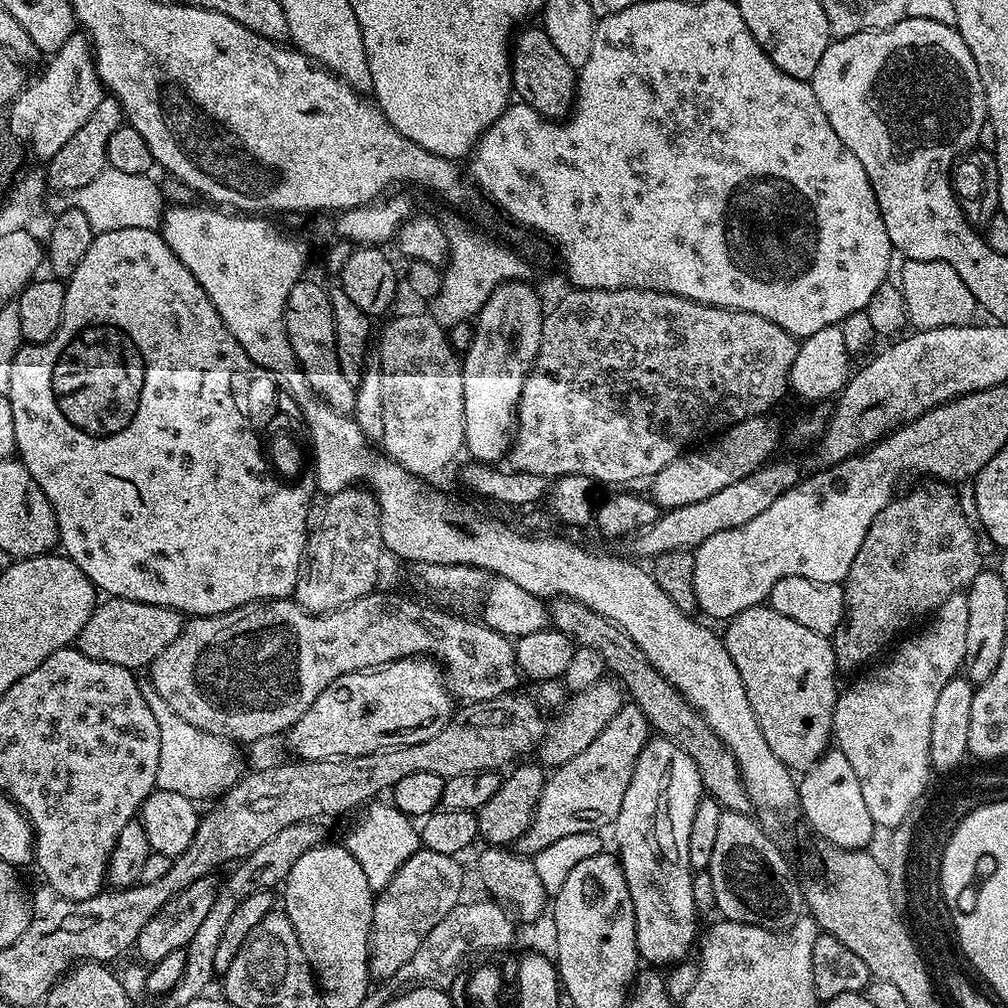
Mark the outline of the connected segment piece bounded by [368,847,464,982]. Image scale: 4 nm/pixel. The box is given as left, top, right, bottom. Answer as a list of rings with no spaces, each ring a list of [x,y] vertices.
[[[421,847],[420,851],[402,862],[394,878],[390,878],[390,882],[375,897],[372,905],[372,949],[368,955],[368,969],[372,972],[373,981],[388,982],[396,977],[398,970],[402,970],[402,966],[406,966],[406,962],[414,958],[418,946],[422,946],[422,938],[426,938],[426,934],[430,934],[430,930],[434,930],[434,926],[438,926],[438,922],[442,922],[442,918],[446,918],[446,914],[450,914],[450,910],[461,903],[464,872],[460,869],[460,862],[455,856],[438,854],[434,850]]]

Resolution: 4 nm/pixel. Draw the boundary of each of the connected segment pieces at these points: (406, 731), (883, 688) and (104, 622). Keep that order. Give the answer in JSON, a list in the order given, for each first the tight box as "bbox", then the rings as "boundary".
[{"bbox":[286,658,454,760],"boundary":[[[405,658],[363,672],[342,674],[294,722],[286,733],[288,744],[297,752],[300,760],[338,760],[350,756],[365,756],[390,748],[405,748],[426,738],[434,738],[454,715],[454,697],[448,691],[443,671],[431,658]]]},{"bbox":[832,594,969,828],"boundary":[[[957,594],[946,598],[946,602],[942,602],[942,606],[931,619],[916,630],[921,632],[913,631],[905,635],[891,649],[892,657],[885,664],[864,670],[869,672],[861,671],[859,673],[861,676],[845,692],[843,689],[837,695],[832,723],[834,744],[850,761],[850,767],[858,777],[858,786],[862,789],[862,798],[870,809],[870,818],[878,827],[897,828],[910,814],[911,808],[925,799],[924,791],[928,788],[928,779],[934,776],[930,762],[930,722],[934,722],[934,705],[938,702],[942,686],[946,686],[946,682],[953,680],[963,669],[966,654],[966,625],[969,619],[967,595]]]},{"bbox":[74,598,185,670],"boundary":[[[108,598],[97,603],[90,622],[82,626],[74,644],[82,654],[86,654],[86,658],[133,670],[147,669],[154,662],[154,658],[158,658],[158,654],[162,654],[162,650],[166,650],[166,646],[170,646],[174,638],[178,638],[185,623],[185,617],[173,608]]]}]

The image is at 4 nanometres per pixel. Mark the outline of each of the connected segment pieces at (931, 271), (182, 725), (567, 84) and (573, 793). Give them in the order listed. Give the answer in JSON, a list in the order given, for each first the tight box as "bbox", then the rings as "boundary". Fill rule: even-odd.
[{"bbox":[900,260,976,331],"boundary":[[[909,260],[904,262],[900,285],[907,303],[909,325],[915,331],[949,328],[973,321],[976,303],[958,272],[940,260]]]},{"bbox":[141,682,245,802],"boundary":[[[150,682],[141,683],[142,698],[146,698],[146,706],[150,706],[150,714],[154,714],[154,722],[158,722],[158,778],[156,788],[170,790],[174,794],[182,794],[182,798],[190,798],[193,802],[208,800],[211,796],[219,797],[233,788],[245,775],[244,756],[241,745],[234,740],[224,740],[221,736],[210,734],[206,730],[198,730],[198,726],[190,726],[186,718],[174,714],[154,690]]]},{"bbox":[510,26,577,121],"boundary":[[[524,26],[515,33],[514,43],[510,48],[510,63],[512,65],[512,90],[518,97],[519,103],[528,104],[538,114],[545,116],[547,120],[561,121],[571,113],[576,99],[576,78],[577,69],[570,66],[570,62],[566,62],[566,58],[562,58],[562,54],[558,54],[558,50],[554,50],[554,42],[550,42],[550,38],[544,33],[543,27],[528,28]]]},{"bbox":[515,702,650,858],"boundary":[[[631,702],[610,718],[606,730],[582,750],[570,762],[560,765],[545,779],[544,789],[538,798],[538,806],[530,826],[516,841],[515,851],[535,858],[546,846],[566,838],[569,834],[599,833],[600,828],[615,825],[618,810],[622,810],[622,798],[626,798],[626,786],[630,786],[630,778],[634,774],[634,766],[638,762],[638,754],[650,739],[648,719]]]}]

